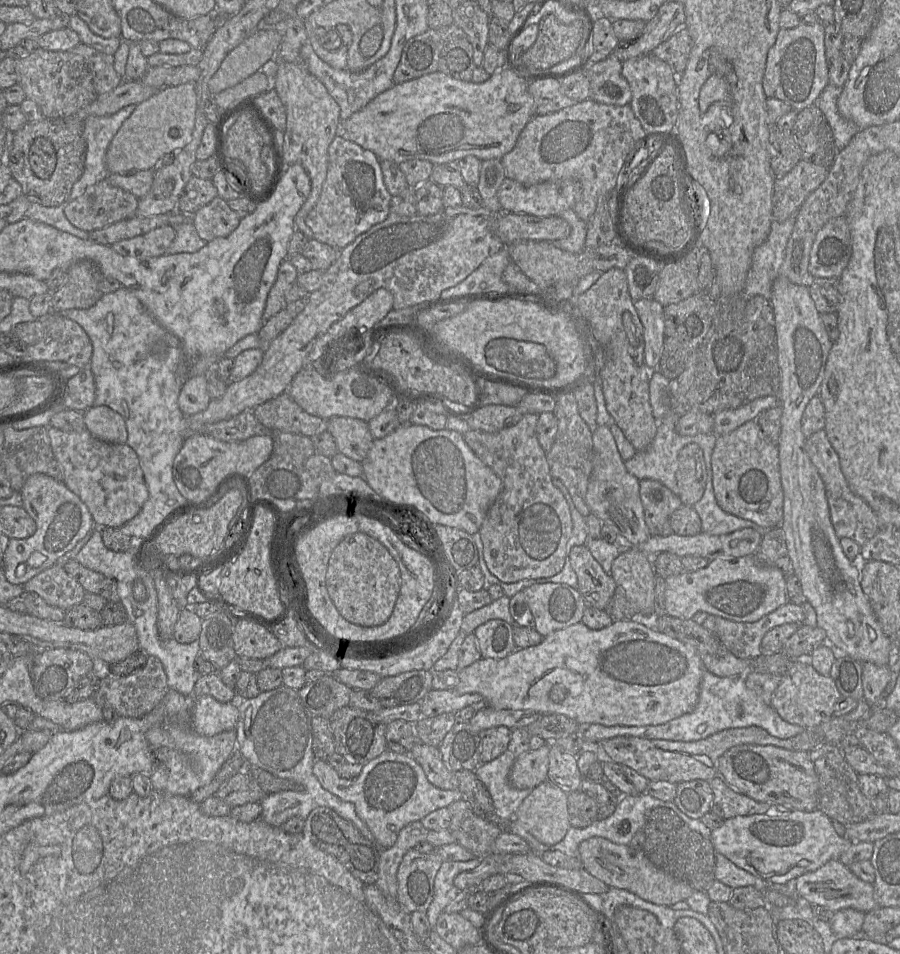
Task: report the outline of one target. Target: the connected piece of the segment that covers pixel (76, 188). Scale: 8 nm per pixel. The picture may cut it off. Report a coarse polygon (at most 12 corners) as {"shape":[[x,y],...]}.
{"shape":[[136,105],[84,123],[85,167],[69,201],[109,175],[105,154]]}

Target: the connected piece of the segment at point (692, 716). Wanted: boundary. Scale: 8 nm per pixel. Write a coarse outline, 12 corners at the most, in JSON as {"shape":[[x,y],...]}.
{"shape":[[704,669],[696,707],[664,724],[583,727],[583,750],[616,736],[692,742],[757,726],[780,739],[784,721],[744,676]]}

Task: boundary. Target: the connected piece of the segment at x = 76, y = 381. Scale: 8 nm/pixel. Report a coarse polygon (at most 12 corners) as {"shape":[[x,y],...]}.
{"shape":[[89,367],[65,382],[62,405],[84,412],[95,392]]}

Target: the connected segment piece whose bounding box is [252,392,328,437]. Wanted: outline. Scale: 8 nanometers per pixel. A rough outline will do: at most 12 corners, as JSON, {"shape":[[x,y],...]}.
{"shape":[[286,392],[252,412],[273,432],[313,437],[328,420]]}

